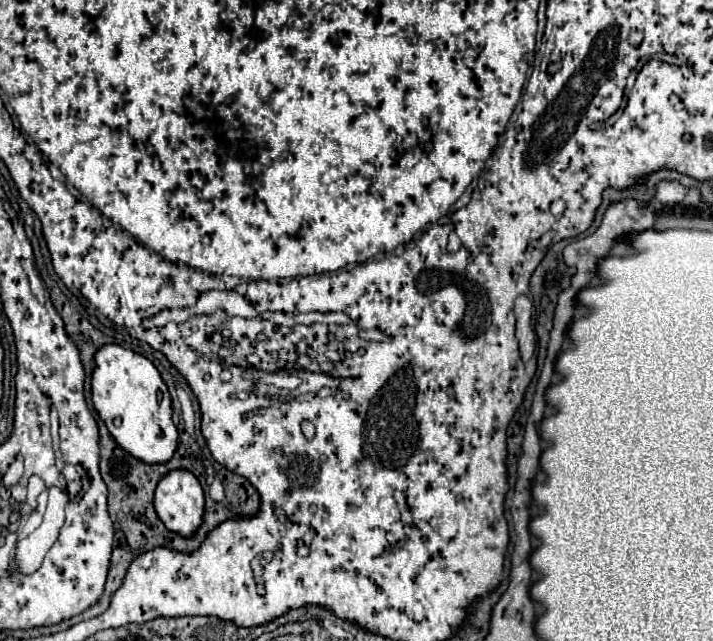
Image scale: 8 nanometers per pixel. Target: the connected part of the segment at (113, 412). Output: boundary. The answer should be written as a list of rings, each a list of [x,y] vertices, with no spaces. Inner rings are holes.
[[[117,343],[97,349],[93,369],[93,407],[115,441],[133,457],[147,463],[163,463],[177,449],[177,427],[171,421],[171,397],[155,365]]]

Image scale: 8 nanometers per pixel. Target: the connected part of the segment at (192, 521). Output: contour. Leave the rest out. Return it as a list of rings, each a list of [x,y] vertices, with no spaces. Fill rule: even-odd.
[[[187,469],[169,471],[155,489],[155,511],[167,529],[189,537],[203,521],[205,493]]]

